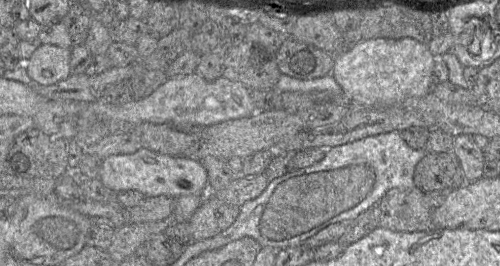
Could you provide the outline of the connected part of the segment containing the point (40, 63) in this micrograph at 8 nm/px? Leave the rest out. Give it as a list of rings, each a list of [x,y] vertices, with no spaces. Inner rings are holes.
[[[41,44],[31,55],[24,61],[29,77],[41,85],[52,85],[71,75],[70,68],[71,48],[64,48],[52,44]]]

